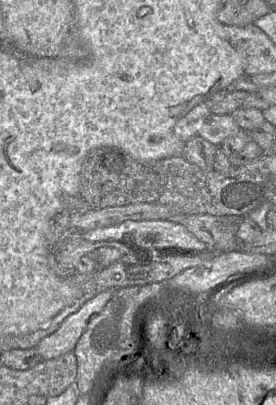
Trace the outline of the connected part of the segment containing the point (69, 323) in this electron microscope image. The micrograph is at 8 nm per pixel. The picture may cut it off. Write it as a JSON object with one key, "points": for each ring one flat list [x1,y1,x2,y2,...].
{"points":[[108,288,95,295,84,303,78,311,66,317,55,332,43,338,35,347,41,359,50,360,73,351,90,320,102,311,117,289,119,288]]}

